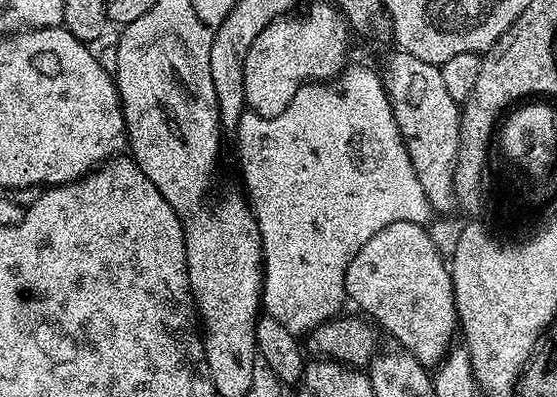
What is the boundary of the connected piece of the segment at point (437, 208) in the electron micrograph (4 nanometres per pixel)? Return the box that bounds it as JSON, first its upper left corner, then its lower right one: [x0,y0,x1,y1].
[381,49,460,215]

